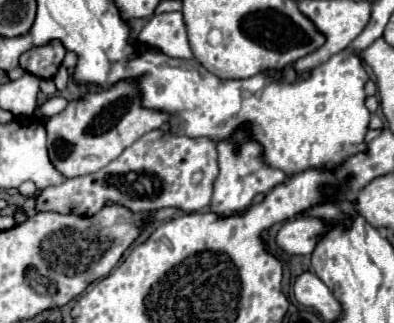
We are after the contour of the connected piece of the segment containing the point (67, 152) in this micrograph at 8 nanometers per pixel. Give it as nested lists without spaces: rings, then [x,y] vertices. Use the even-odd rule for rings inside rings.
[[[118,81],[118,85],[110,85],[110,89],[88,91],[80,99],[70,101],[68,107],[50,117],[44,127],[48,131],[48,153],[54,167],[64,177],[78,177],[106,167],[138,137],[162,125],[166,125],[166,117],[162,117],[162,113],[142,109],[138,85],[134,85],[134,81]]]

